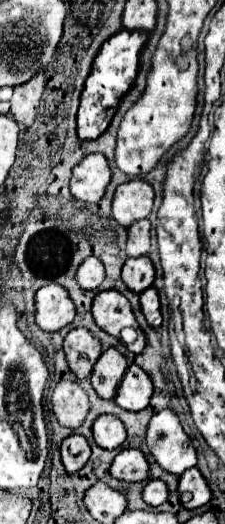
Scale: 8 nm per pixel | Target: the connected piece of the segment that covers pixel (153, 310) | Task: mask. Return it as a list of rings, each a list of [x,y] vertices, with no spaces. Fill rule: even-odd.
[[[149,287],[139,297],[141,297],[141,309],[143,309],[149,325],[151,327],[159,327],[163,323],[163,317],[161,317],[161,305],[159,305],[157,289]]]

